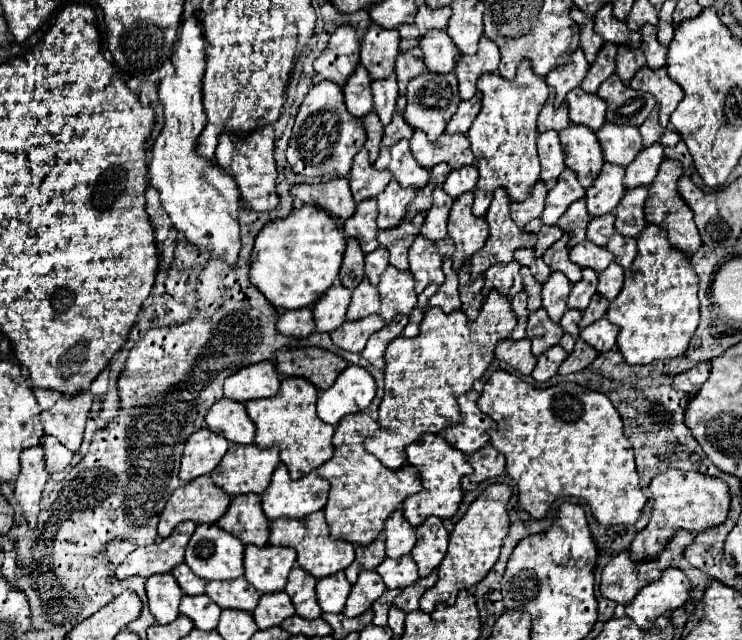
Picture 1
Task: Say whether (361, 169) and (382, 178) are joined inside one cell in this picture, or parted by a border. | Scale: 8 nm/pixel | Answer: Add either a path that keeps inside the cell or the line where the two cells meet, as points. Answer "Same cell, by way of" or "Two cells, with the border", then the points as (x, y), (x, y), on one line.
Same cell, by way of (369, 174)

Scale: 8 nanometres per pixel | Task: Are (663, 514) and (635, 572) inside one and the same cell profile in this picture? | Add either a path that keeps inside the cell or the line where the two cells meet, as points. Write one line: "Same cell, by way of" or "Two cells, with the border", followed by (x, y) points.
Two cells, with the border (629, 550), (629, 556), (632, 561), (655, 560), (671, 544), (677, 532), (685, 531), (694, 534)

